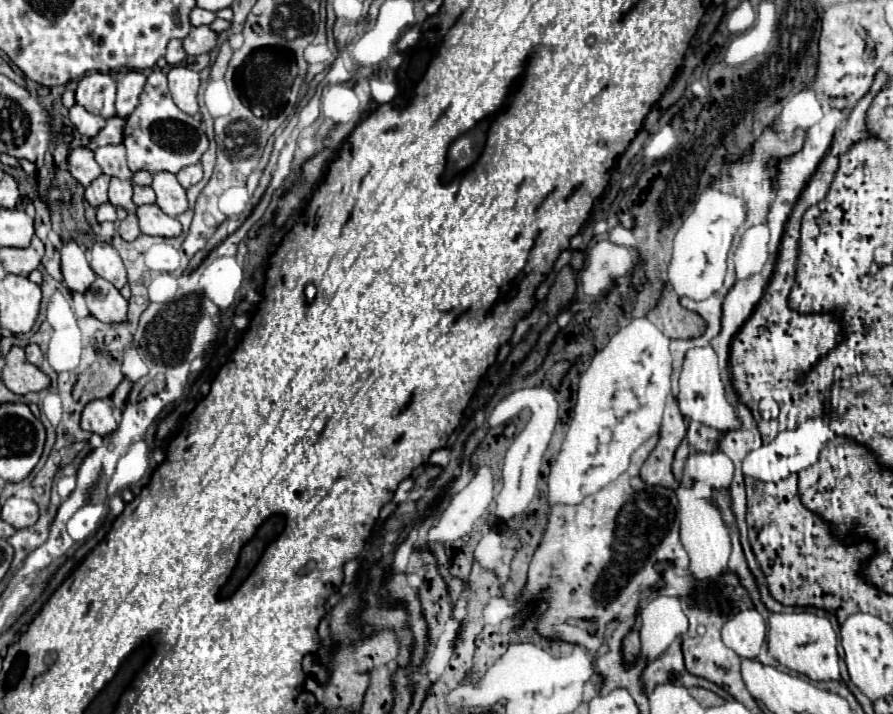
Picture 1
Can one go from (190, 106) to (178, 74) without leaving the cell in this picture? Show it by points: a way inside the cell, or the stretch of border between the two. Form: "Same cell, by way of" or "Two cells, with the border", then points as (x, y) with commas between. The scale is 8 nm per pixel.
Same cell, by way of (178, 90)

